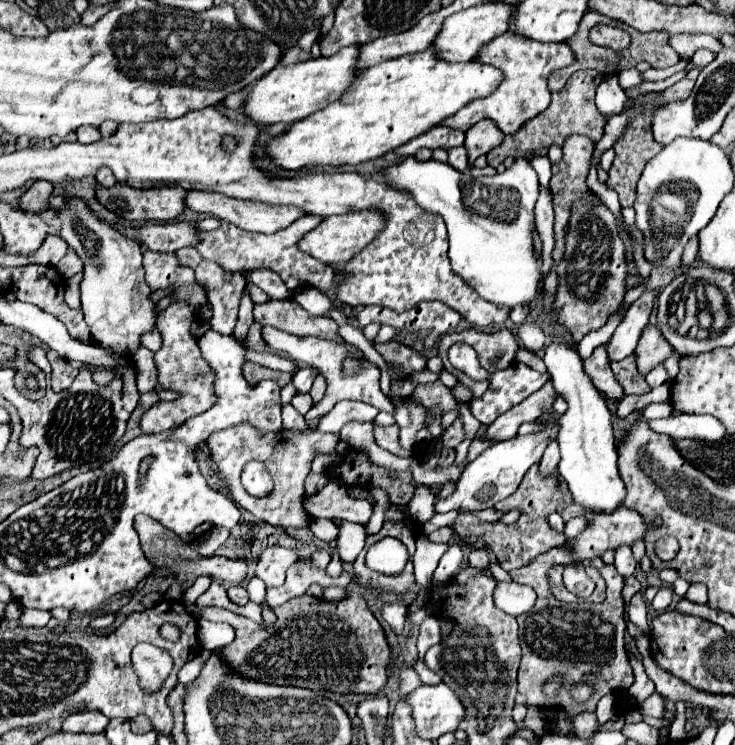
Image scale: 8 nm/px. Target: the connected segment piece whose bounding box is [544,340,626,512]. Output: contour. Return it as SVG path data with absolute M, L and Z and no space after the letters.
M554 340L544 352L544 364L552 374L552 384L560 392L560 396L568 402L568 412L556 418L558 428L558 444L560 444L560 464L558 470L568 482L568 488L574 500L594 512L612 512L612 508L620 506L626 488L618 474L618 454L612 434L612 414L608 410L606 400L596 392L592 382L588 380L580 356L570 344Z

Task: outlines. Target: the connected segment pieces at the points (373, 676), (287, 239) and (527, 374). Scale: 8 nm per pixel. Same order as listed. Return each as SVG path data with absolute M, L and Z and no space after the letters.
M348 594L344 600L338 602L326 602L312 596L298 596L288 600L286 604L278 606L274 610L276 624L272 628L262 628L254 624L252 620L232 614L228 610L220 608L204 608L200 610L202 618L208 618L212 622L228 622L236 630L236 638L230 646L222 650L224 660L234 672L240 672L242 676L254 678L254 680L268 680L272 684L288 684L288 686L300 686L310 688L316 692L340 692L340 694L380 694L386 686L386 666L390 662L390 646L386 642L386 636L366 606L364 598L360 594Z
M306 214L300 220L292 222L288 228L278 230L274 234L258 234L258 232L254 234L254 232L236 228L234 224L222 222L220 228L200 234L196 250L202 254L202 258L216 262L218 266L222 266L228 272L250 272L250 270L258 270L258 268L268 268L268 270L274 270L290 290L312 286L312 288L318 288L320 292L328 294L332 290L332 284L336 284L336 272L328 264L324 264L296 248L298 240L304 234L308 234L312 228L316 228L320 222L322 222L320 216Z
M514 362L510 368L492 374L490 388L480 398L472 398L470 412L480 424L488 426L500 414L508 412L532 392L540 390L548 380L550 378L546 374L540 374L526 364Z

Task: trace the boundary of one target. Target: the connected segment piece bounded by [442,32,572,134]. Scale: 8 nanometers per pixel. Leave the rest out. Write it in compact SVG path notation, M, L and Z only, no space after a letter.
M506 32L506 34L492 38L478 52L476 60L502 70L504 78L500 82L500 86L492 94L472 100L472 104L466 104L454 116L444 118L442 126L448 124L448 128L466 132L476 122L490 118L504 134L514 134L528 120L536 118L540 112L544 112L548 108L548 104L550 104L550 92L548 92L548 86L546 86L548 76L552 74L552 70L572 64L572 50L564 42L544 44L544 42L536 42L536 40L524 40L522 36L512 36L510 32Z

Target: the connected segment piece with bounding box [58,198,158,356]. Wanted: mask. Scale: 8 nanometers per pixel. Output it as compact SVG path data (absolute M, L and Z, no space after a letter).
M72 198L72 200L64 200L64 202L66 202L66 206L60 208L58 222L62 226L62 238L84 260L84 276L80 282L80 300L82 300L82 312L84 312L86 324L90 328L90 334L102 348L108 348L120 356L134 356L136 350L140 348L140 336L146 332L152 332L156 328L156 320L158 320L158 314L154 312L156 304L150 300L152 290L144 280L140 244L134 238L128 238L122 232L118 232L118 228L112 226L110 222L96 218L82 200Z

